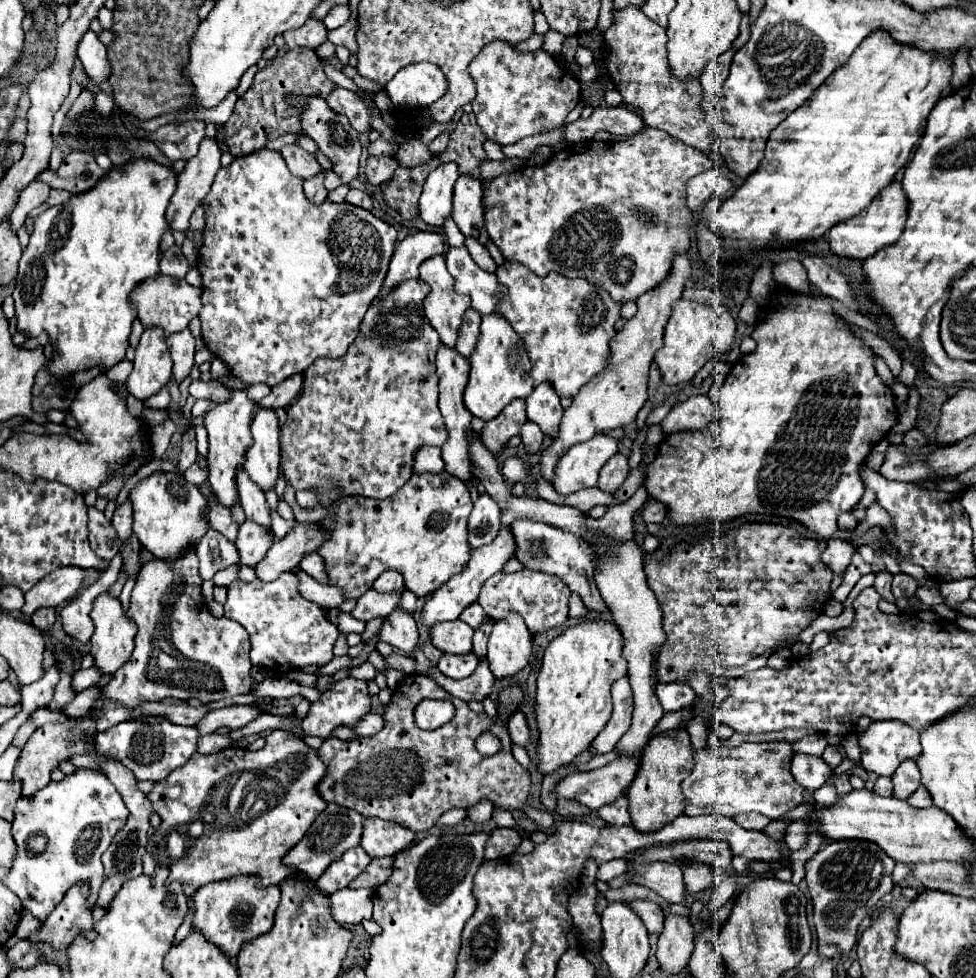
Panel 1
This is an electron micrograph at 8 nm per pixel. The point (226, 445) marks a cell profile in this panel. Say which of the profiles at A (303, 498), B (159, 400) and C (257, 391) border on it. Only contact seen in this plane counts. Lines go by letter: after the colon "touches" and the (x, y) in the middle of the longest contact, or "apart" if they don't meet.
A: apart
B: apart
C: touches (249, 398)

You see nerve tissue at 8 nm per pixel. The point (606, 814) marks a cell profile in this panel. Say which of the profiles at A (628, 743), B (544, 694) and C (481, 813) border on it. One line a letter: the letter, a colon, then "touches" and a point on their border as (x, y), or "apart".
A: apart
B: apart
C: apart

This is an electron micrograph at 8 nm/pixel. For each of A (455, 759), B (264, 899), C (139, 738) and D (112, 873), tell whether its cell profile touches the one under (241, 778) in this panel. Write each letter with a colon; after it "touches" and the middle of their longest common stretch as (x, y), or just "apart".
A: touches (320, 777)
B: touches (235, 877)
C: touches (177, 768)
D: touches (150, 802)

